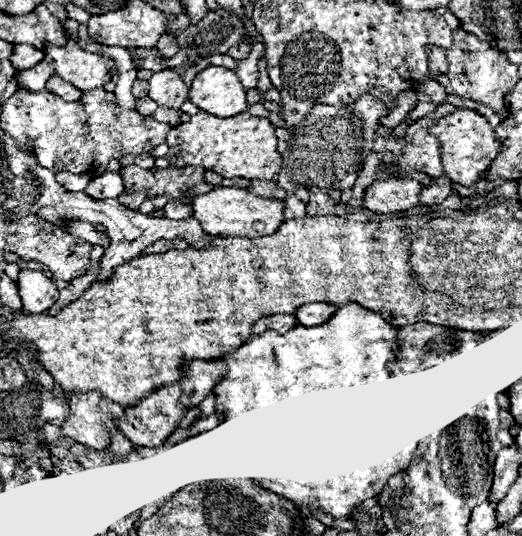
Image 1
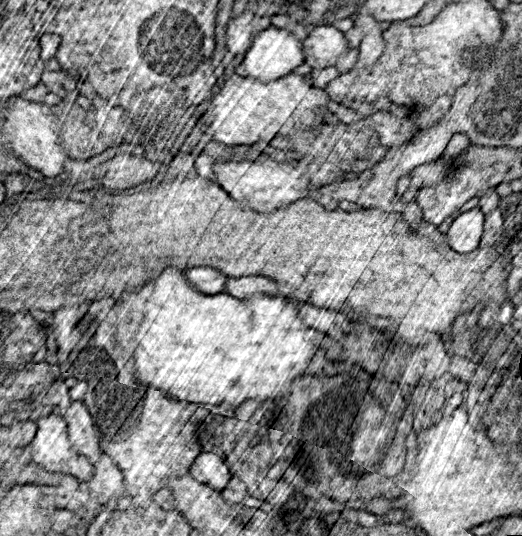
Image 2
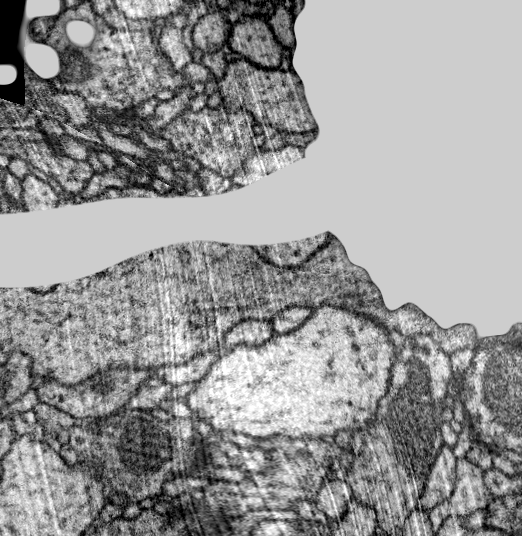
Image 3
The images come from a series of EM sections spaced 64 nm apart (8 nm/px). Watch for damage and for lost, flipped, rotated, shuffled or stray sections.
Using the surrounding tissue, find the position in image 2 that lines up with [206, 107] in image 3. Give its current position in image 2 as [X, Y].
[334, 120]

